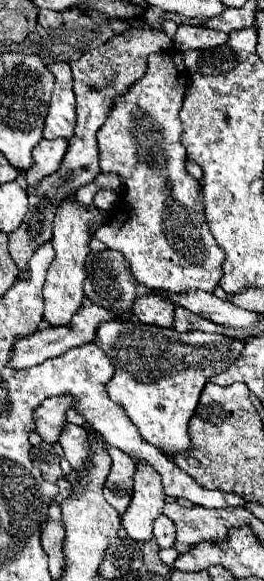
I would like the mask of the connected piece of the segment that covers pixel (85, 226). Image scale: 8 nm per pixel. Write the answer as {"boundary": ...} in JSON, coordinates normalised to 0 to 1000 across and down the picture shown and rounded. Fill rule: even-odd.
{"boundary":[[[284,337],[239,341],[231,358],[216,358],[208,379],[201,379],[201,410],[193,420],[208,427],[208,448],[193,451],[178,465],[178,485],[163,496],[170,513],[170,551],[193,561],[246,561],[269,544],[299,534],[314,523],[314,482],[322,482],[322,444],[337,437],[330,417],[352,410],[345,386],[390,389],[398,379],[367,358],[322,358]]]}

